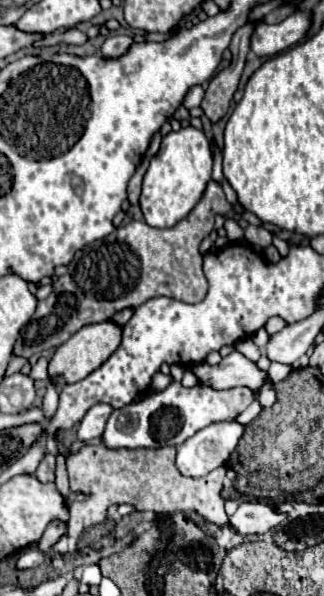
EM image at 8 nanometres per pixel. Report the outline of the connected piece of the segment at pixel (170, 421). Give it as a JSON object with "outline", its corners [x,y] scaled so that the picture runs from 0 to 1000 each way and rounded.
{"outline":[[[528,612],[525,626],[534,629],[537,639],[503,659],[466,659],[466,663],[448,663],[448,669],[429,676],[404,676],[373,686],[355,686],[318,723],[318,747],[343,750],[343,753],[373,753],[373,750],[485,753],[485,750],[509,750],[509,747],[546,750],[577,733],[602,730],[614,720],[651,713],[664,706],[719,706],[787,669],[775,653],[762,653],[762,649],[707,653],[688,659],[676,659],[664,653],[639,653],[633,646],[602,646],[590,653],[571,653],[559,646],[568,622],[571,617],[562,612]]]}

